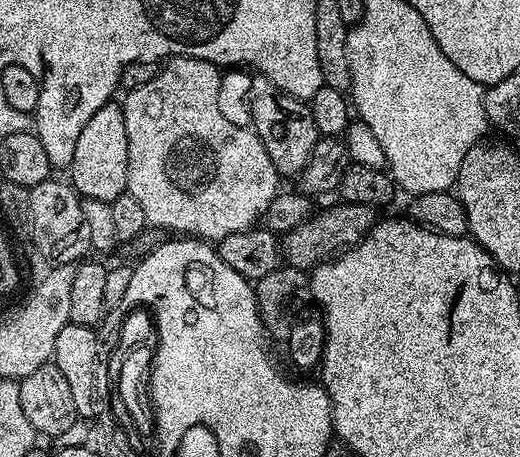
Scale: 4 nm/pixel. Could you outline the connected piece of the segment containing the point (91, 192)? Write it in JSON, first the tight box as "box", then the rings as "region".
{"box":[68,101,127,204],"region":[[[110,101],[103,105],[75,141],[75,157],[68,168],[71,186],[82,199],[94,199],[110,204],[115,197],[126,194],[127,181],[127,125],[122,104]]]}

